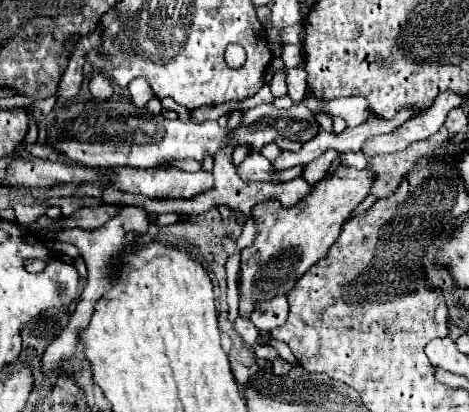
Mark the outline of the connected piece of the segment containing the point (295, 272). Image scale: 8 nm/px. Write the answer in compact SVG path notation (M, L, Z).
M341 166L333 176L323 178L315 186L315 190L293 208L281 208L279 202L273 200L257 204L253 208L251 214L259 218L259 232L255 242L241 252L241 268L239 268L239 316L241 318L249 318L251 312L257 308L257 304L267 302L279 294L287 294L297 284L297 280L329 252L329 248L339 238L341 226L349 218L351 210L369 194L371 182L373 182L373 174L369 170L355 170L355 168Z

